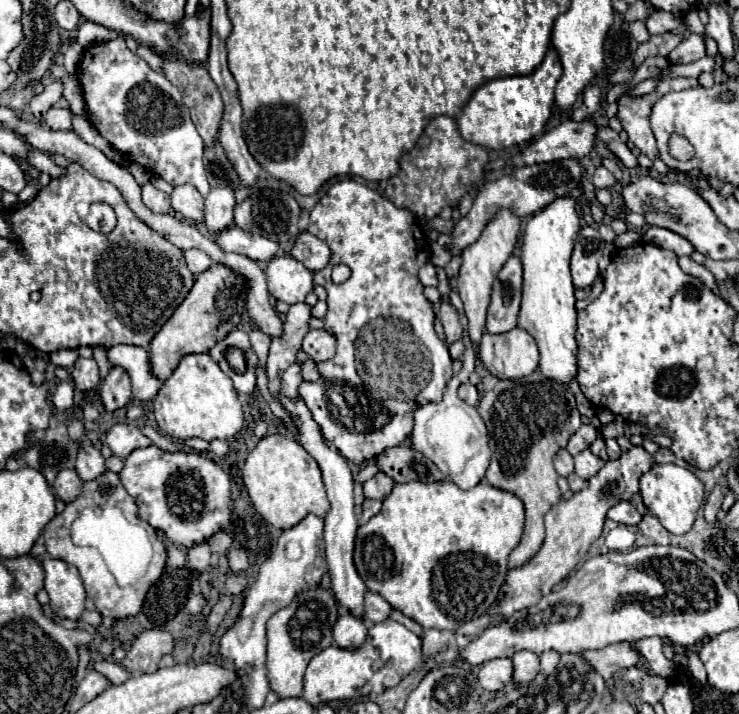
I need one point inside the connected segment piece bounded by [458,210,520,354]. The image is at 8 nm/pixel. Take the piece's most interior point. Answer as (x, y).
(481, 262)

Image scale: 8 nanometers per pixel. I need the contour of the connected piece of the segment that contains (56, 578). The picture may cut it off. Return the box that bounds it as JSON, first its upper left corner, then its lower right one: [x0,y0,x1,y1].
[42,558,86,620]

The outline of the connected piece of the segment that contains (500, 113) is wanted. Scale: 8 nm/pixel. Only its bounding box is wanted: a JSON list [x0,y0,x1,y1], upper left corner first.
[458,48,562,148]

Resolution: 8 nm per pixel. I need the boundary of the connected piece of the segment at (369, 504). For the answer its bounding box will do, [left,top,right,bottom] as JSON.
[362,500,382,522]

